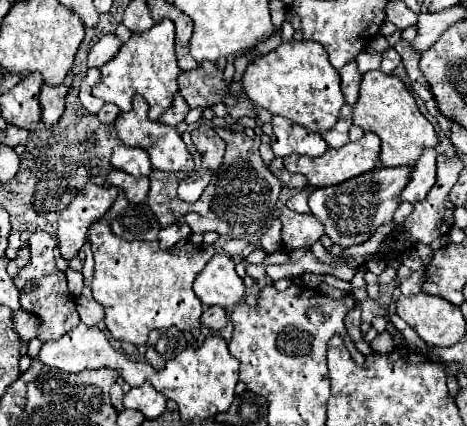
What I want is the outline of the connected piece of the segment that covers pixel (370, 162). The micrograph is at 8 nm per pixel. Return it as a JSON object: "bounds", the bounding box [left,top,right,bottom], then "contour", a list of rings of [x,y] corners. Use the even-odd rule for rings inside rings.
{"bounds":[285,133,379,187],"contour":[[[365,133],[359,141],[347,143],[341,149],[327,149],[321,157],[303,157],[303,155],[289,155],[285,157],[285,169],[291,173],[303,173],[313,187],[327,187],[327,185],[337,185],[343,183],[355,175],[367,173],[377,165],[379,157],[379,137],[373,133]]]}

